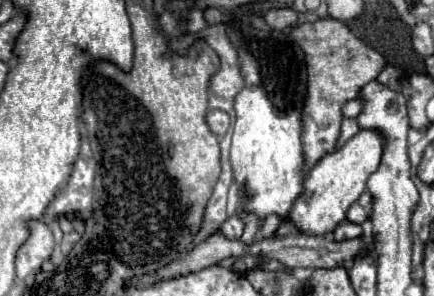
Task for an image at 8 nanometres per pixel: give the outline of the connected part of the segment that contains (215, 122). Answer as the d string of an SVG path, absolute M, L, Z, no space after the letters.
M209 111L207 113L207 123L209 123L209 127L215 135L223 137L229 129L229 115L225 111Z

